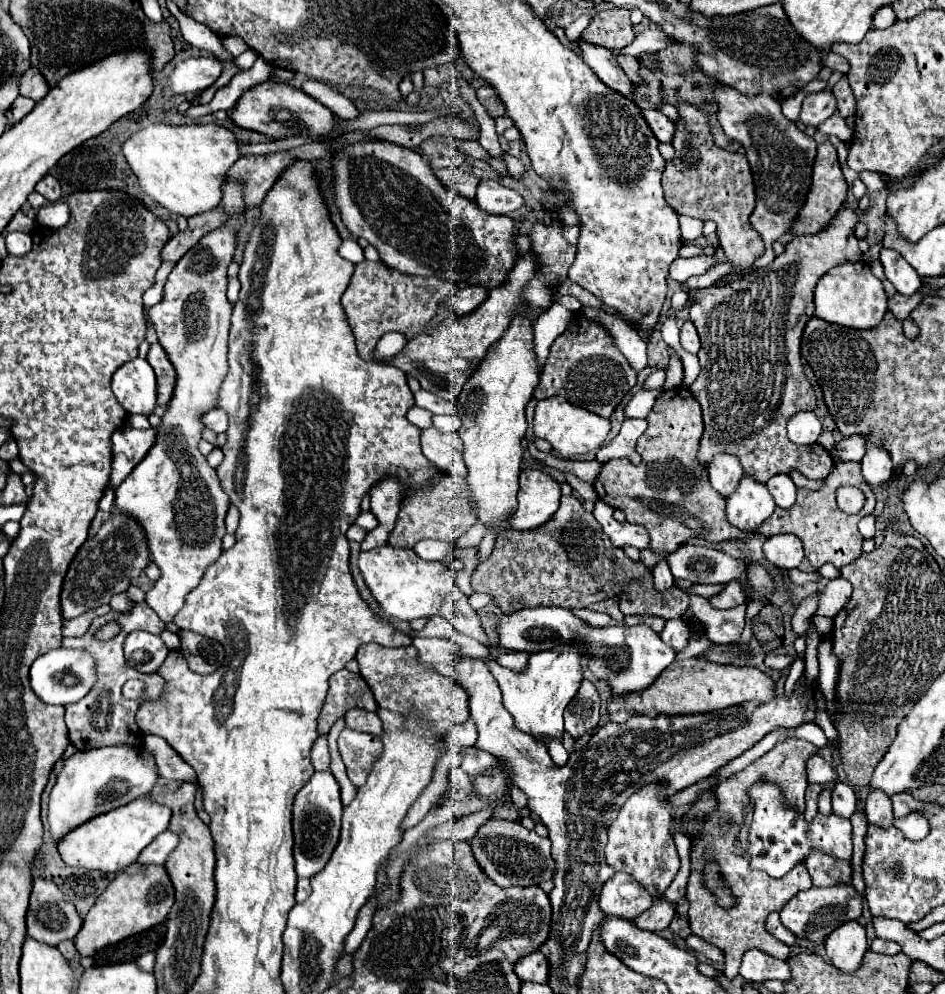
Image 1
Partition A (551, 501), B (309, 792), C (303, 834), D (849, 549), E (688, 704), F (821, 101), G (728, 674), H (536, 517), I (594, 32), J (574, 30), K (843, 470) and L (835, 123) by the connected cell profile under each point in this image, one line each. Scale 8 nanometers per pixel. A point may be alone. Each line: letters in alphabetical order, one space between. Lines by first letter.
A H
B C
D K
E G
F
I
J
L

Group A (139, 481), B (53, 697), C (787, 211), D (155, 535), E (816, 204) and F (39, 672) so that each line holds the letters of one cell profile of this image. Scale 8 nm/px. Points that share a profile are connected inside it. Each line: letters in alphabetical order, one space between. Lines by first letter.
A D
B F
C
E

